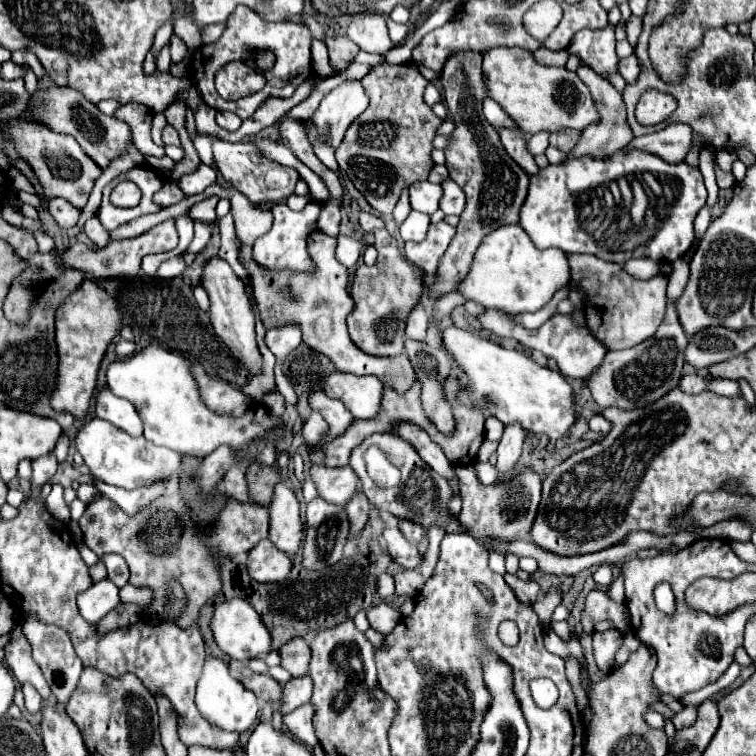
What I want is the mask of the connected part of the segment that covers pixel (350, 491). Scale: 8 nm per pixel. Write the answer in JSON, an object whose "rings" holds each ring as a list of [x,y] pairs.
{"rings":[[[311,467],[311,477],[317,485],[319,495],[325,501],[337,505],[345,505],[361,485],[351,467]]]}

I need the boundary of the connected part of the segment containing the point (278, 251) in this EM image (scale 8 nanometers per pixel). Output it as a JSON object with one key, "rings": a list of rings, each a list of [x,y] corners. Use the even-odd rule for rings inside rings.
{"rings":[[[277,203],[271,207],[271,213],[273,213],[273,227],[263,235],[259,237],[255,243],[253,243],[253,261],[263,267],[263,269],[269,269],[269,271],[281,271],[281,269],[291,269],[291,271],[313,271],[315,265],[307,253],[307,235],[309,235],[309,229],[315,227],[317,223],[317,203],[309,203],[303,211],[295,213],[291,211],[285,203]]]}

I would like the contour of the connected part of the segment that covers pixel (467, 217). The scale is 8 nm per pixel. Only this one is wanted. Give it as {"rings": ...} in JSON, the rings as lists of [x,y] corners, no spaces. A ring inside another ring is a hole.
{"rings":[[[455,51],[451,57],[445,59],[445,65],[441,69],[441,83],[445,93],[445,105],[457,125],[451,143],[445,149],[445,165],[449,169],[449,177],[463,189],[467,205],[461,213],[457,233],[451,239],[445,255],[441,257],[437,273],[429,285],[429,295],[425,299],[427,311],[443,295],[459,291],[459,283],[469,275],[473,255],[485,235],[489,235],[501,225],[519,223],[519,209],[525,203],[529,187],[529,177],[525,175],[525,171],[521,171],[521,167],[517,167],[517,163],[509,159],[507,151],[501,147],[497,131],[481,117],[483,99],[487,97],[487,87],[481,71],[481,53]]]}

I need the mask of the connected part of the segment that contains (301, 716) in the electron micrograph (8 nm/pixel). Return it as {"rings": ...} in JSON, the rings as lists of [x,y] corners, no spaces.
{"rings":[[[305,703],[305,705],[297,707],[295,711],[291,711],[291,713],[287,713],[283,717],[285,729],[295,739],[299,739],[301,743],[305,743],[309,749],[319,743],[317,737],[315,737],[315,733],[313,733],[313,727],[311,727],[311,717],[313,717],[313,705],[311,703]]]}

